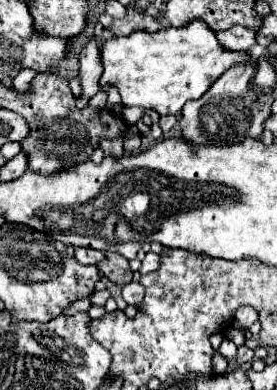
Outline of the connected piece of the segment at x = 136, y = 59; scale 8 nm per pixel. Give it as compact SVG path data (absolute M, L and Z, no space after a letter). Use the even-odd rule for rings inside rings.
M194 20L182 28L112 36L102 42L100 58L104 66L100 90L106 92L108 86L114 86L124 106L144 106L158 114L178 114L188 100L198 100L228 68L248 60L244 52L222 50L216 34L202 20Z

